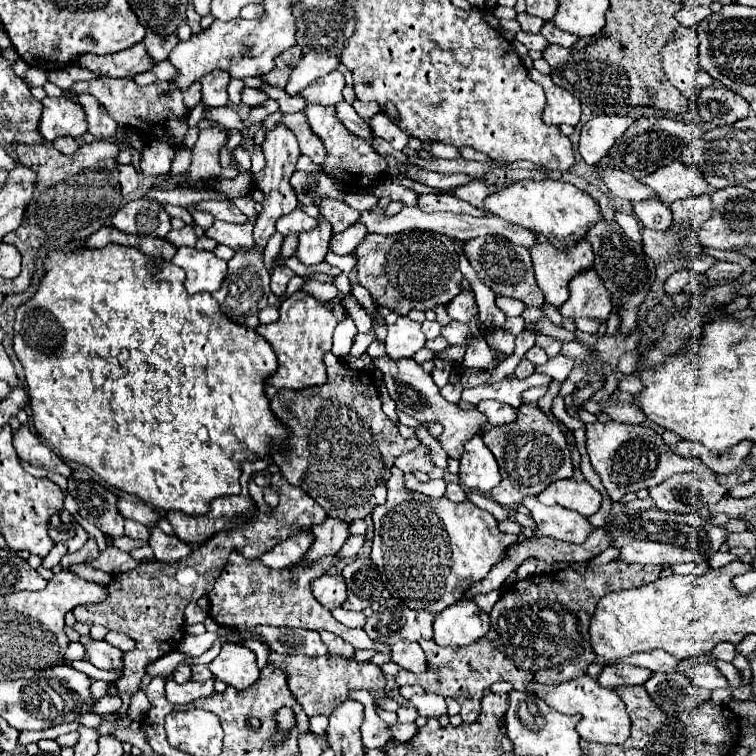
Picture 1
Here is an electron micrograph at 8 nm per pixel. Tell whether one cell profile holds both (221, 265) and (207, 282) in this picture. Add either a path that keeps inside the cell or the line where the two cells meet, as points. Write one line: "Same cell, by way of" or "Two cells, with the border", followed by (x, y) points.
Same cell, by way of (213, 275)

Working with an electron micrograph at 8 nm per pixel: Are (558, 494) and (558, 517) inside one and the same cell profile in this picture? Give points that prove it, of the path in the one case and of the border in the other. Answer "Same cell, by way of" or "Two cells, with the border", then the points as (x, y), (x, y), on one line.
Two cells, with the border (537, 497), (541, 504), (547, 506), (559, 505), (588, 518)

